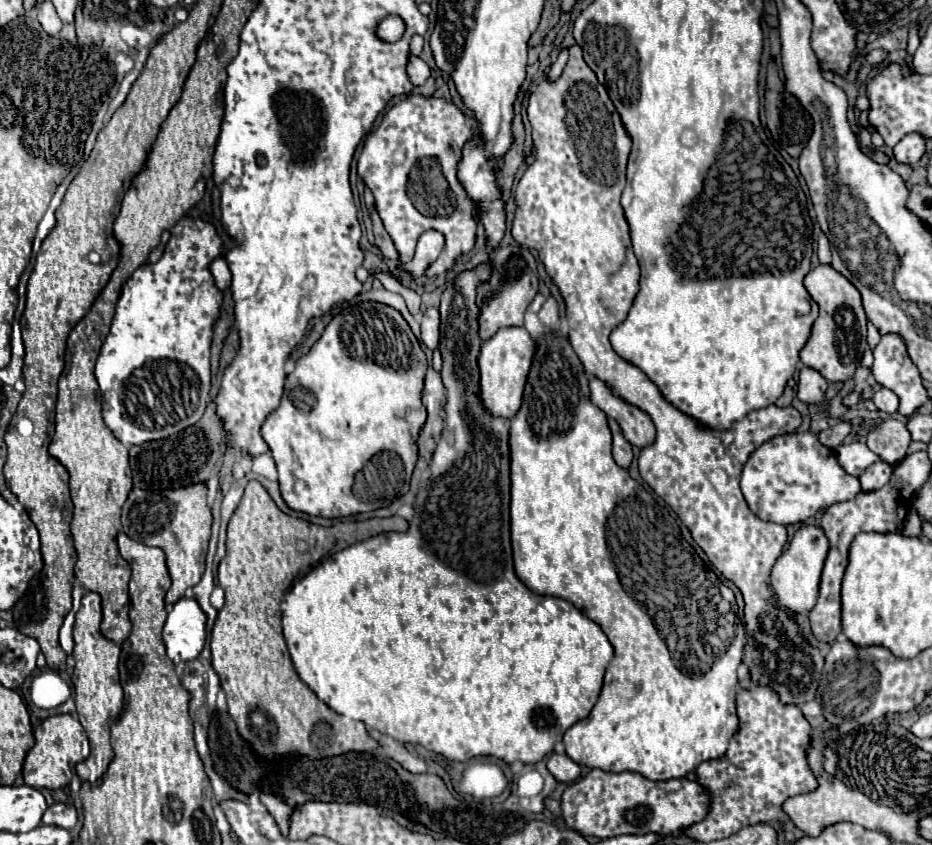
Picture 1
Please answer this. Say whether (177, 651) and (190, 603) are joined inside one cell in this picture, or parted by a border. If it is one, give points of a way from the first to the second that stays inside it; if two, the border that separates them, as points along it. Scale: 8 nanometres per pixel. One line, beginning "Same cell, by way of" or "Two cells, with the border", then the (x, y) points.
Same cell, by way of (177, 628)

